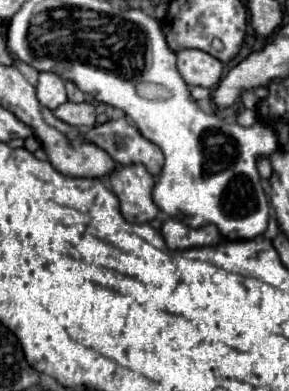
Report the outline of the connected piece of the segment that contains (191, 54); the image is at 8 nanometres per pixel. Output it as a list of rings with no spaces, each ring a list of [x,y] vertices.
[[[184,49],[184,51],[178,53],[178,71],[180,71],[182,79],[184,79],[190,87],[200,85],[200,87],[212,89],[212,87],[220,81],[220,77],[222,77],[222,67],[224,67],[224,65],[222,65],[218,59],[210,57],[208,53],[204,53],[204,51],[200,51],[200,49]]]

